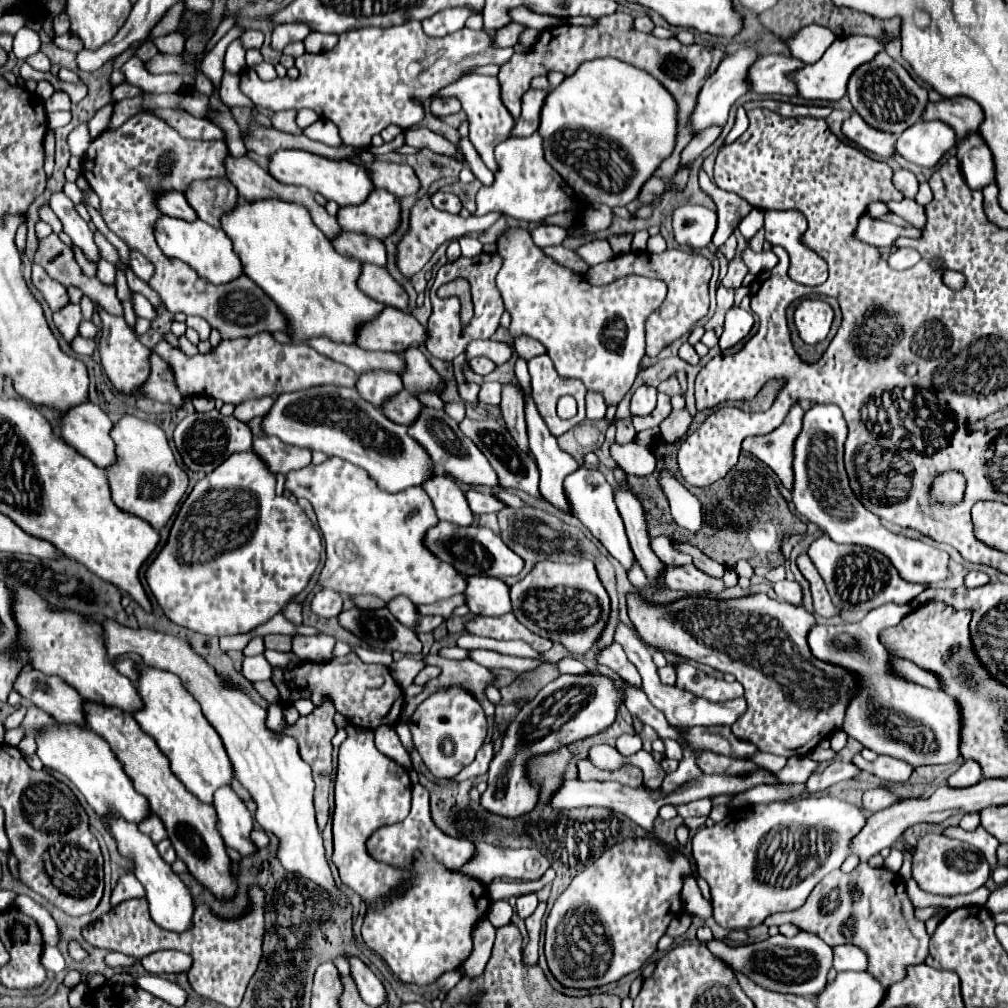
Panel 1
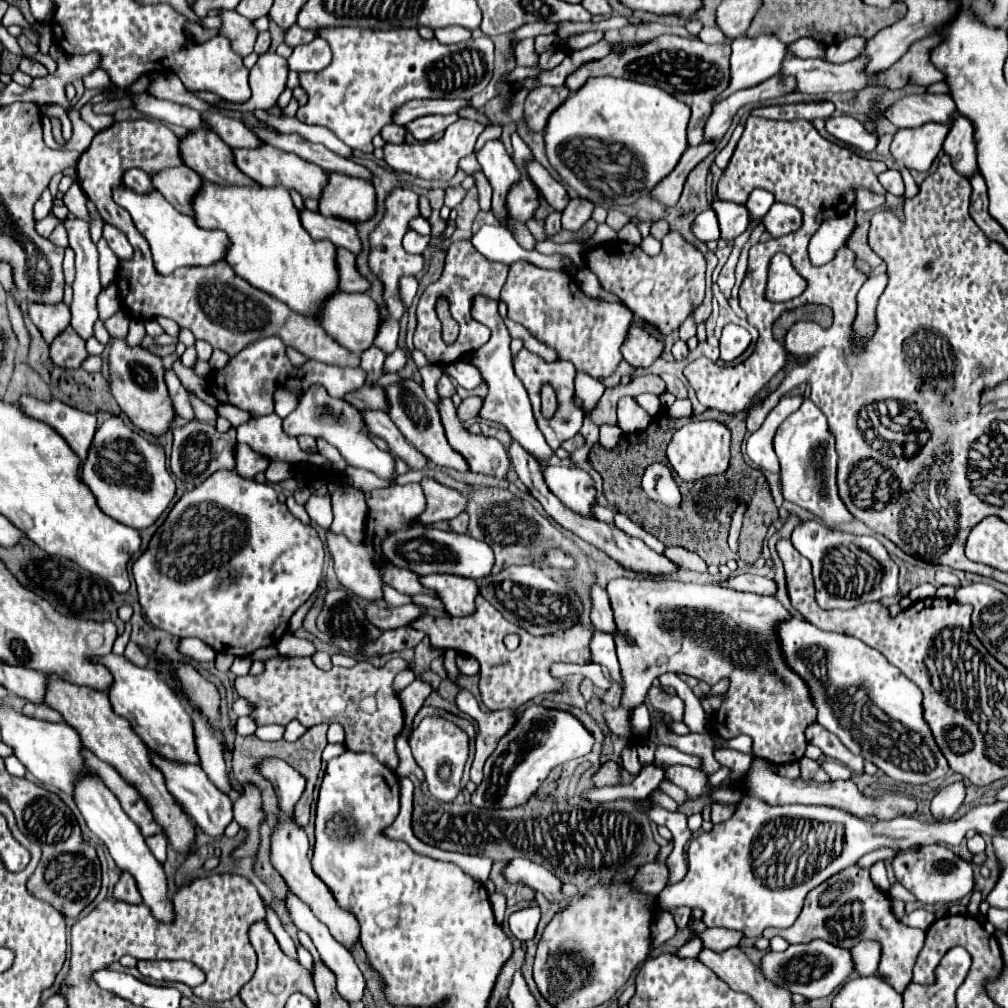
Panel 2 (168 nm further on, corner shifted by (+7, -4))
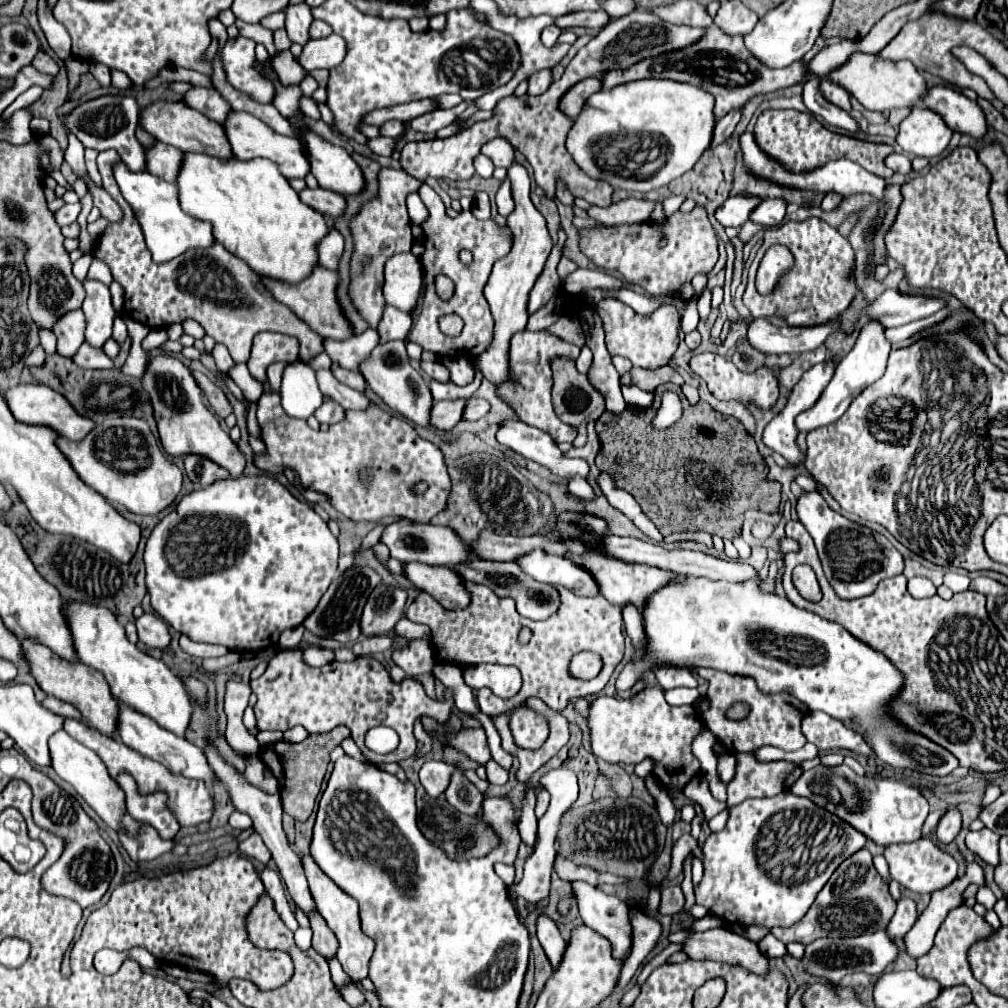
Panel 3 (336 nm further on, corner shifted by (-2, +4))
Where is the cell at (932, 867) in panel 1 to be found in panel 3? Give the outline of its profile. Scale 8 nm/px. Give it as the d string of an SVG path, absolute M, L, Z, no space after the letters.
M921 838L909 844L891 844L885 848L885 860L889 864L891 878L897 880L901 886L919 894L931 894L935 890L941 890L949 886L959 874L957 860L929 838Z

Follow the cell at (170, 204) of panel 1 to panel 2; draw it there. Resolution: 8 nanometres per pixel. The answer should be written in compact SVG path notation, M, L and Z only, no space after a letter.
M138 168L126 170L124 176L122 176L122 182L124 182L128 188L132 188L134 192L138 192L138 194L146 194L146 192L152 192L152 190L154 190L154 188L152 188L152 182L150 182L150 176L148 176L146 172L138 170Z

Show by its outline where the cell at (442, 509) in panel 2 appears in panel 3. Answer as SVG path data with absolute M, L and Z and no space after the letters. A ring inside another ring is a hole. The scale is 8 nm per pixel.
M269 392L257 402L257 420L263 432L267 454L255 456L255 464L269 472L283 472L285 468L297 470L305 488L327 494L331 506L351 520L379 522L387 516L403 516L413 522L429 522L435 514L447 508L447 498L451 496L451 478L447 474L441 450L435 444L419 438L407 420L387 414L377 404L367 410L347 410L347 418L343 422L333 424L327 432L321 432L311 430L305 420L287 416L279 404L279 392ZM419 480L425 480L429 488L425 494L415 496L409 488Z

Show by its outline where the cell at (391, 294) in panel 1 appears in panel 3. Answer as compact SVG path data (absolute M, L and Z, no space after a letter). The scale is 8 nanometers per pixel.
M331 228L331 232L327 234L327 238L321 240L319 244L319 264L327 270L337 272L339 270L339 262L345 250L345 238L341 236L339 230Z

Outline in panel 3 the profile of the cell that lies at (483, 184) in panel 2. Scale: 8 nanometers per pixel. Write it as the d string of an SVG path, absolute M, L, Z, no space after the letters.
M507 178L499 186L495 202L497 202L497 210L499 210L501 216L509 216L511 214L511 210L513 210L513 198L511 198L511 188L509 188L509 180Z

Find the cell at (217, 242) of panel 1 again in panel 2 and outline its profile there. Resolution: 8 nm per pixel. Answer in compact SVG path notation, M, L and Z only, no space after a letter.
M122 184L112 190L112 196L118 206L122 206L130 212L138 232L146 238L150 252L152 252L154 270L158 274L170 274L180 266L210 266L226 256L228 238L222 230L198 228L190 216L180 214L162 194L158 194L158 192L136 194L134 190L128 190Z

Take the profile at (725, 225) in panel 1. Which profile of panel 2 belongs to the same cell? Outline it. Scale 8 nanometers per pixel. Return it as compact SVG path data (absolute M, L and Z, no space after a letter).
M712 202L712 208L720 222L720 232L722 232L720 238L734 240L736 236L748 230L750 218L748 218L746 206L734 204L734 202Z

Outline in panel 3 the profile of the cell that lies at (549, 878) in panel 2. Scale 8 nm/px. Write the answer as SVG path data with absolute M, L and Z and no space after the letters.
M581 880L571 882L571 892L575 894L583 922L611 940L615 958L629 956L631 922L627 904L617 896L609 896Z

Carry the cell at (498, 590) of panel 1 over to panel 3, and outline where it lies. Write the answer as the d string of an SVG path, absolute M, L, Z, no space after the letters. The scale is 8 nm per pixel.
M419 562L405 564L405 576L419 590L431 594L449 610L461 610L469 606L471 596L467 594L465 580L447 566L427 566Z

